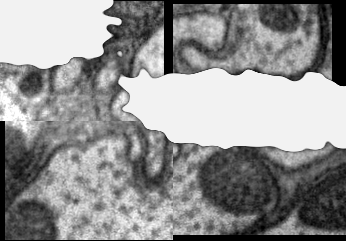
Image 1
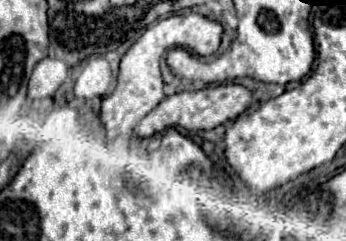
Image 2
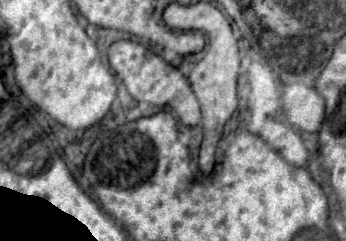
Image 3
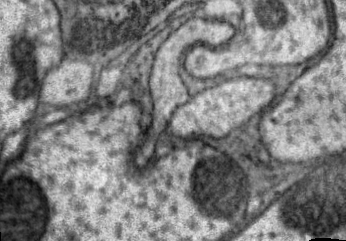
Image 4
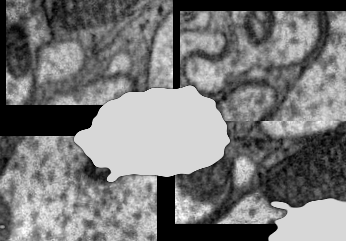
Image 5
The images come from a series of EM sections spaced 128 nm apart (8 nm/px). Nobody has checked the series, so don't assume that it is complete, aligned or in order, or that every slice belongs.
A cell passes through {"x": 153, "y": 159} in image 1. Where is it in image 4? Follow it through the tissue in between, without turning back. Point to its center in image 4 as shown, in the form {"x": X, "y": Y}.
{"x": 167, "y": 91}

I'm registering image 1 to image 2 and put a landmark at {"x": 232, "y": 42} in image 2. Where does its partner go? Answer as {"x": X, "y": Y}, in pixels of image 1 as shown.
{"x": 236, "y": 41}

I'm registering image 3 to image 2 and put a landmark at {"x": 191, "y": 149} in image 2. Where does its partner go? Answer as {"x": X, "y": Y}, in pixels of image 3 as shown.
{"x": 142, "y": 117}

